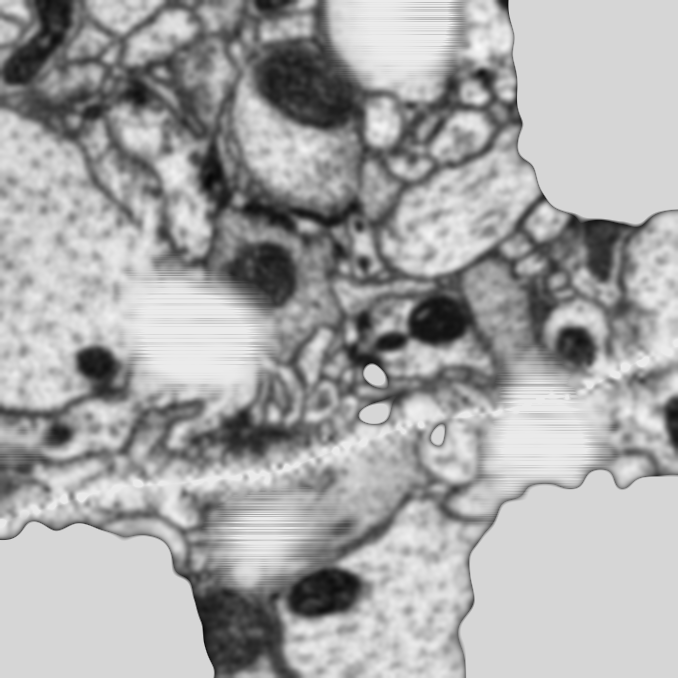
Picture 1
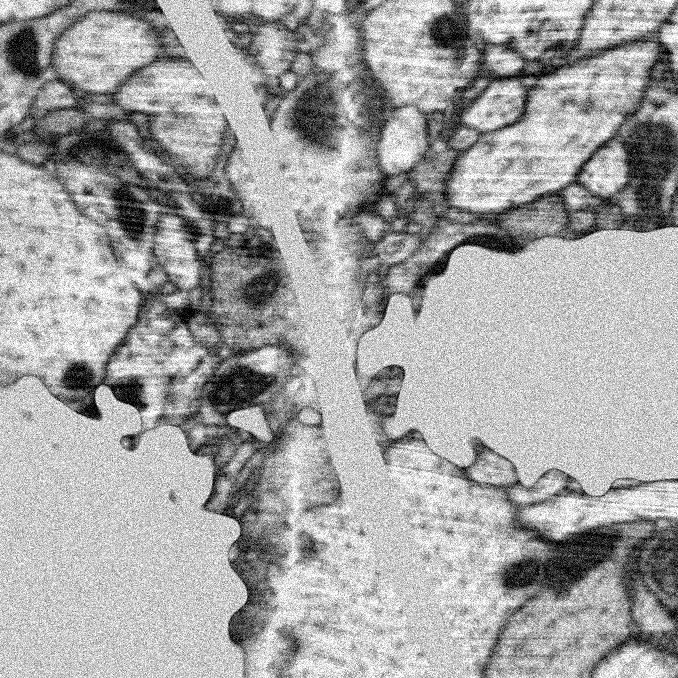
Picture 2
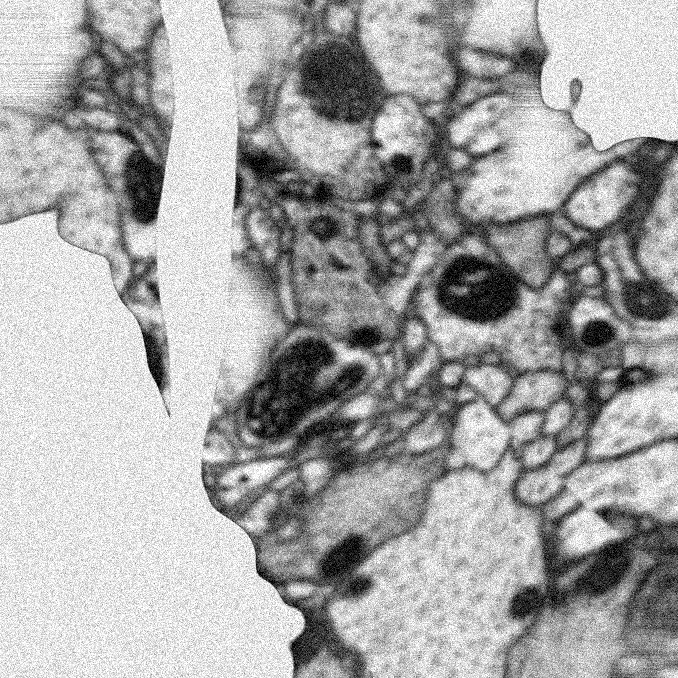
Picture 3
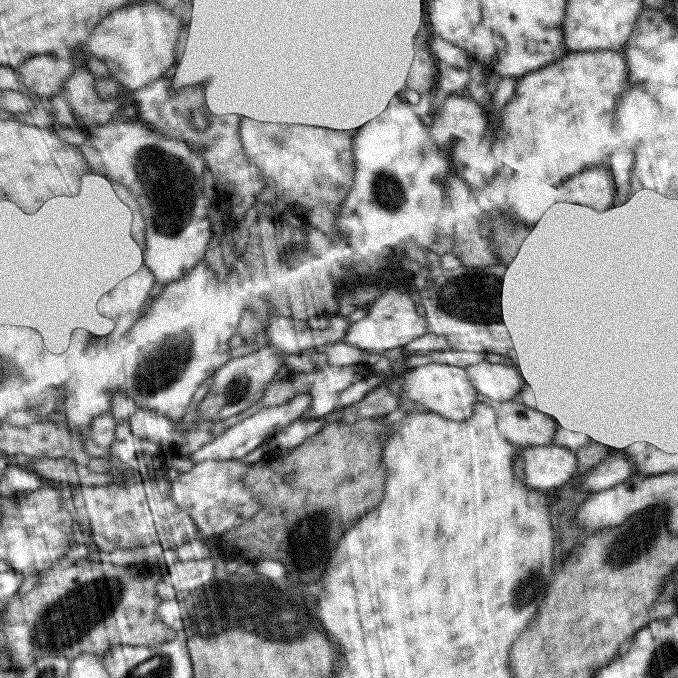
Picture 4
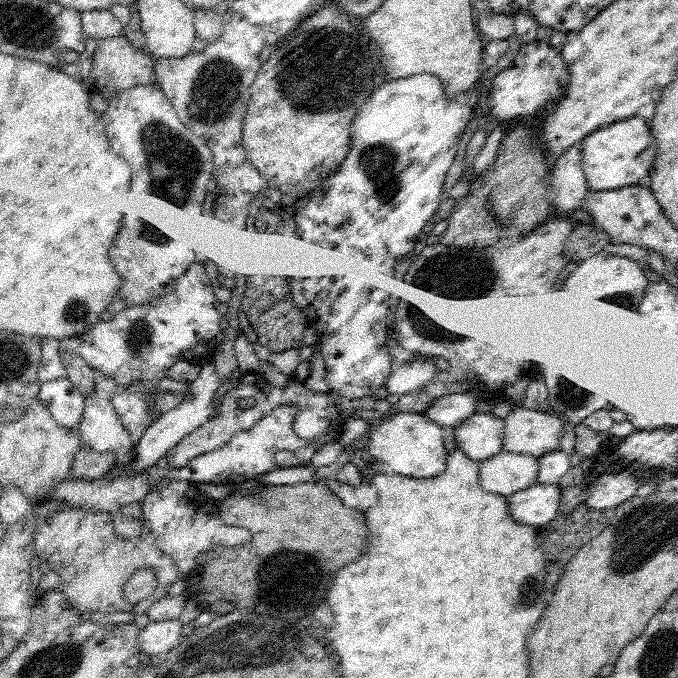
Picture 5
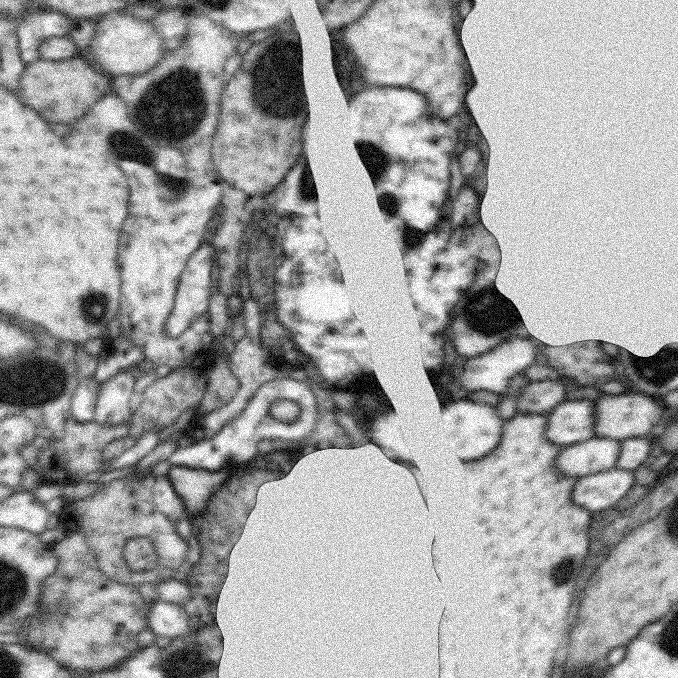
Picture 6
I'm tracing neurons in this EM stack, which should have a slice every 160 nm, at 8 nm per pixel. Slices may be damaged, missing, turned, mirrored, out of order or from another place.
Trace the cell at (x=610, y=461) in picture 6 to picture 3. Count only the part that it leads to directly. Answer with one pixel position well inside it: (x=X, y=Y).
(x=525, y=428)

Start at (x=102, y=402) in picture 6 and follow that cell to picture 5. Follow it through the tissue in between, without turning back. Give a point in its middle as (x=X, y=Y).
(x=100, y=424)

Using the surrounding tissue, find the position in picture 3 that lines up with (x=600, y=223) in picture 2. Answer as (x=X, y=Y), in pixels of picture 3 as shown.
(x=572, y=254)

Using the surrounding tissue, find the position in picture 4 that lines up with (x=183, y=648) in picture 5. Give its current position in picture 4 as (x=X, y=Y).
(x=209, y=596)

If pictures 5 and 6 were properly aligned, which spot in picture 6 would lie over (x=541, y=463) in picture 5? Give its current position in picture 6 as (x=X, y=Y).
(x=616, y=453)

